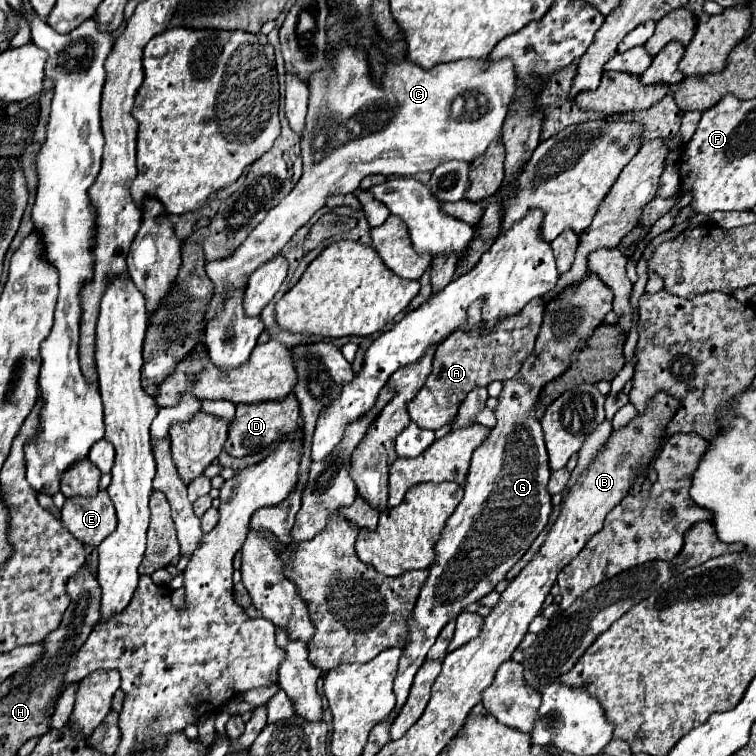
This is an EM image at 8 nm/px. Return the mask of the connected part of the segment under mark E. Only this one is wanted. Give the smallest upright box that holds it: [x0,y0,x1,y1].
[62,491,116,547]

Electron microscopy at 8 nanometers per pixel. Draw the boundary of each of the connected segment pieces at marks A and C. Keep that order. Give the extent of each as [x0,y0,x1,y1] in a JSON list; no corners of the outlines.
[[408,299,542,431],[186,39,516,385]]

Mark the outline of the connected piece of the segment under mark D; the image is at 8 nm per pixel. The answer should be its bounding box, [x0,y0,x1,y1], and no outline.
[224,395,300,457]

